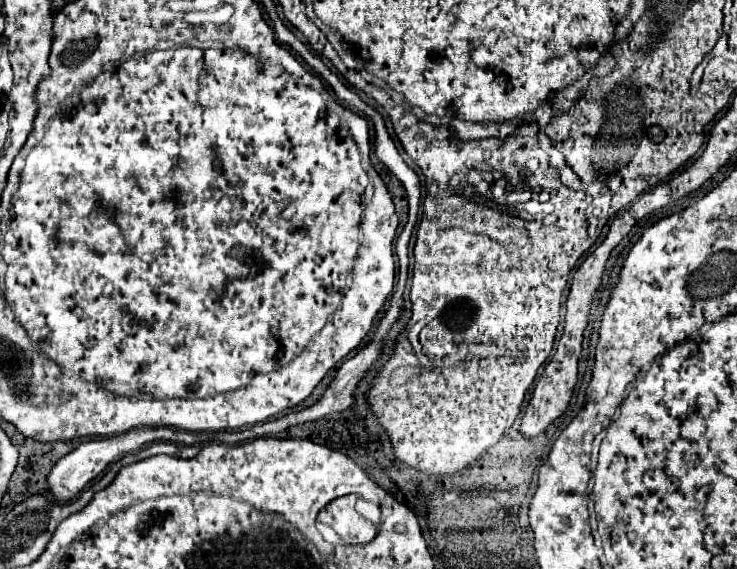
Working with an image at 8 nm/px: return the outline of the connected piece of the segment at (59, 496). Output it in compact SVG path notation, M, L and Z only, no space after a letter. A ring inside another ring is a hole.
M134 428L126 434L120 434L120 436L112 436L112 438L104 438L104 440L96 440L96 442L84 442L80 444L74 452L70 452L68 456L60 458L52 472L48 474L46 478L46 484L48 484L48 492L50 496L54 496L58 502L66 504L70 500L74 500L78 496L78 492L88 484L92 482L94 478L98 478L108 464L112 462L118 462L124 454L132 454L132 452L138 452L140 448L144 448L146 444L152 444L152 442L174 442L174 444L180 444L180 446L190 446L192 442L192 434L190 432L182 432L182 430L174 430L174 428Z

